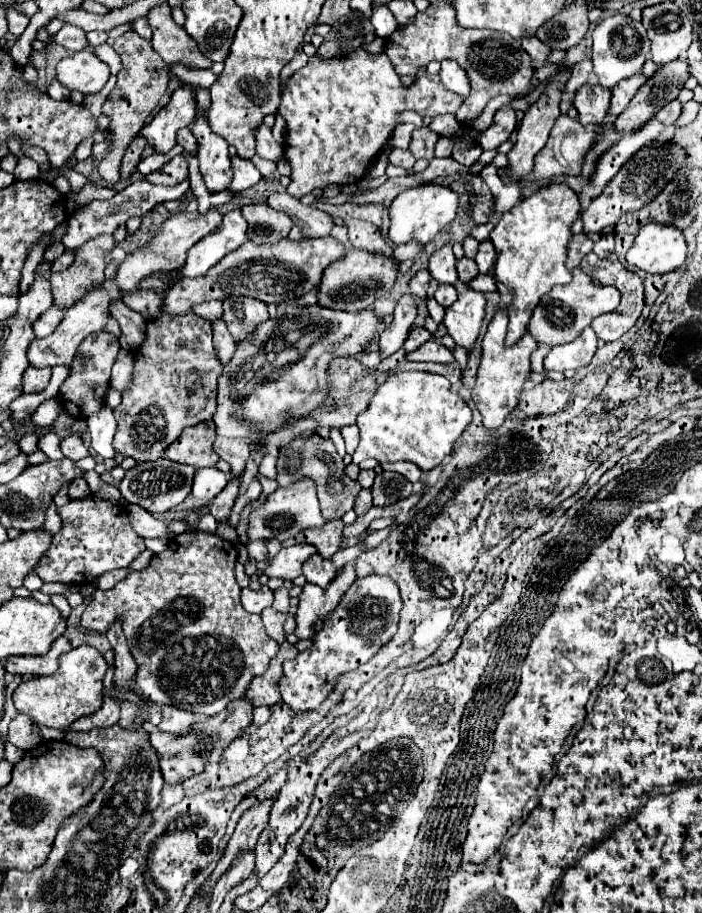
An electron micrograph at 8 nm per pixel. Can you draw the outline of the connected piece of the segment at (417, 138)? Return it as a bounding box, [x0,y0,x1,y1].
[409,127,439,159]

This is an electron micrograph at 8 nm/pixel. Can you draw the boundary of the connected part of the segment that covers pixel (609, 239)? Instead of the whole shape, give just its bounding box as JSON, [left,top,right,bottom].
[593,231,615,259]

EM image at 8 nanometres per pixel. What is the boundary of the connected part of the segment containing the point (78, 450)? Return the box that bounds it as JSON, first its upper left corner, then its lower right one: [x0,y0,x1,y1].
[61,435,89,461]

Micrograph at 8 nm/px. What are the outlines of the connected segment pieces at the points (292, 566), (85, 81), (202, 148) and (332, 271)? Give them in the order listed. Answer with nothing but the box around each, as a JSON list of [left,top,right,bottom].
[[263,543,317,581],[55,51,109,95],[191,111,233,193],[317,225,397,311]]

